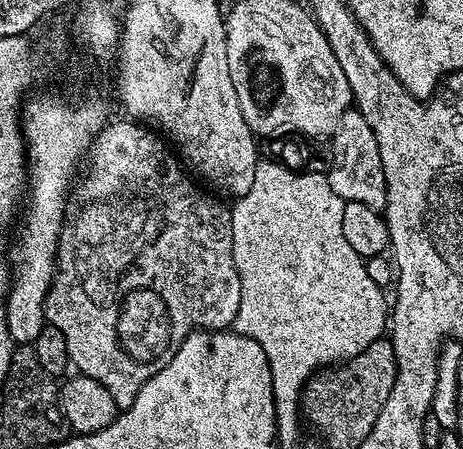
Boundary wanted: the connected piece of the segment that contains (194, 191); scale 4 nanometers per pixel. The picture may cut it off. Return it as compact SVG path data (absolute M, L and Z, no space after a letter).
M130 118L122 119L115 120L112 124L111 121L104 123L99 135L95 137L94 144L91 145L89 163L86 165L87 173L85 168L81 179L70 193L67 211L63 214L63 228L59 231L59 243L55 249L55 276L51 280L51 288L43 303L46 323L57 326L57 330L65 334L65 346L69 346L72 365L82 375L101 382L101 386L109 390L109 395L112 396L115 407L119 410L133 406L133 398L137 398L141 386L145 386L145 382L149 382L149 378L153 378L157 370L173 362L173 354L177 354L181 342L185 342L187 335L200 330L230 329L235 323L237 310L241 306L241 278L233 262L231 208L223 205L222 199L216 198L210 191L200 187L185 171L176 153L152 129Z

